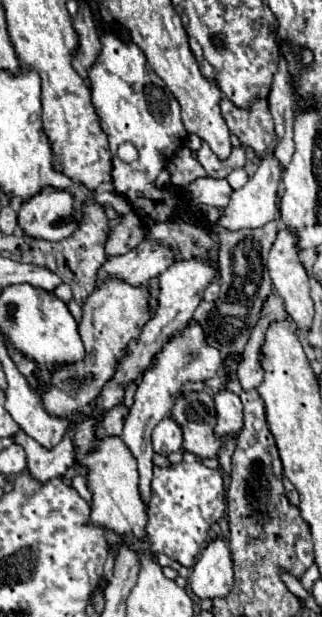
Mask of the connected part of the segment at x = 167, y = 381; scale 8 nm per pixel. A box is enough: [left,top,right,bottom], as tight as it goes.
[120,322,222,504]

